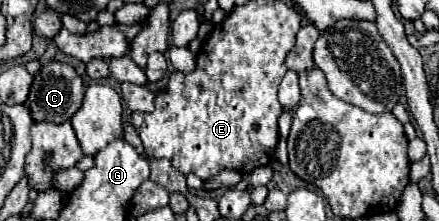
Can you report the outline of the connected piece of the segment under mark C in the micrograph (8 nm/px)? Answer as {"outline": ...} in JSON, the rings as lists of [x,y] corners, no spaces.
{"outline":[[[49,62],[49,64],[45,64],[45,66],[35,74],[35,80],[33,80],[33,84],[31,84],[29,98],[27,98],[27,104],[29,104],[29,108],[31,108],[33,120],[35,120],[35,122],[47,120],[47,122],[53,122],[53,124],[61,124],[61,122],[71,120],[71,116],[73,116],[73,114],[79,110],[79,106],[81,106],[83,92],[85,92],[83,80],[81,80],[81,76],[75,72],[73,66],[63,64],[63,62]]]}

